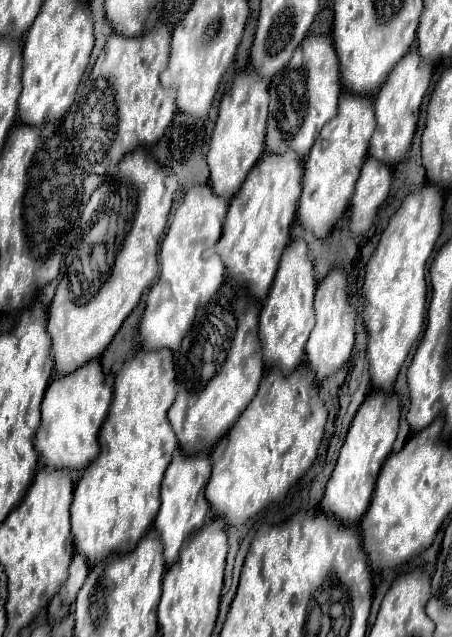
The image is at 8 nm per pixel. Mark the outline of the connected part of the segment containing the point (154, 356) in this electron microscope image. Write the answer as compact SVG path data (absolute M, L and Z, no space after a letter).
M140 350L130 360L126 360L120 372L116 374L110 412L98 434L100 454L78 480L70 506L74 548L82 556L86 556L90 564L104 560L112 552L132 550L140 540L140 536L148 530L150 522L156 518L156 512L160 508L162 476L178 446L174 430L168 422L168 410L174 404L174 400L176 400L176 372L174 372L172 352Z

